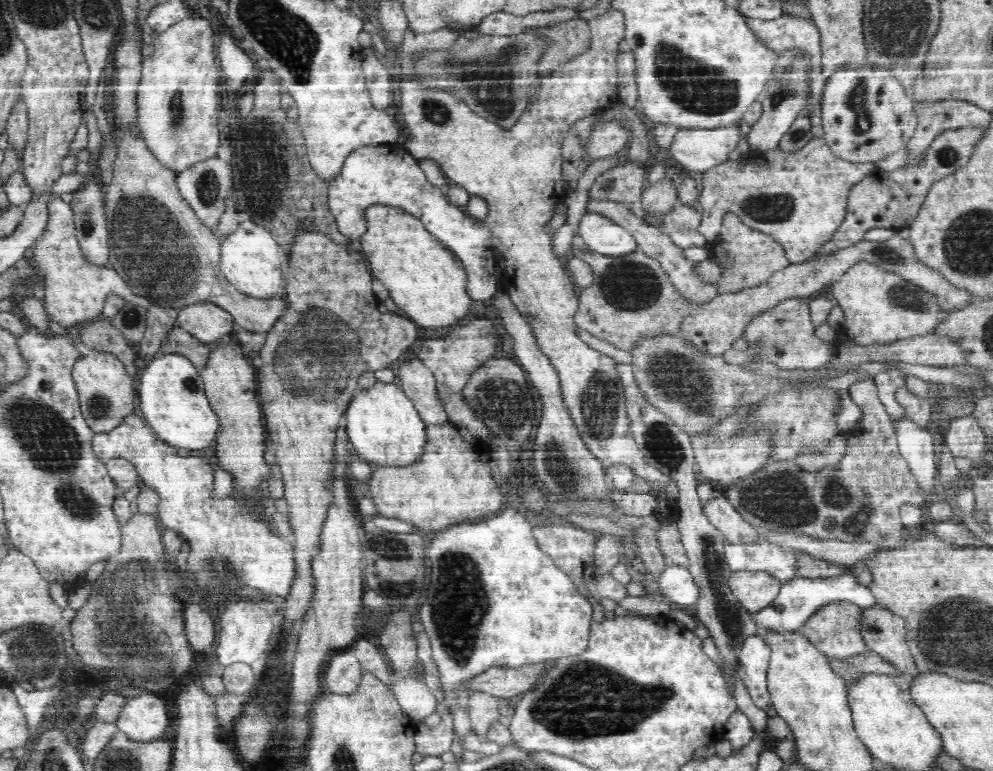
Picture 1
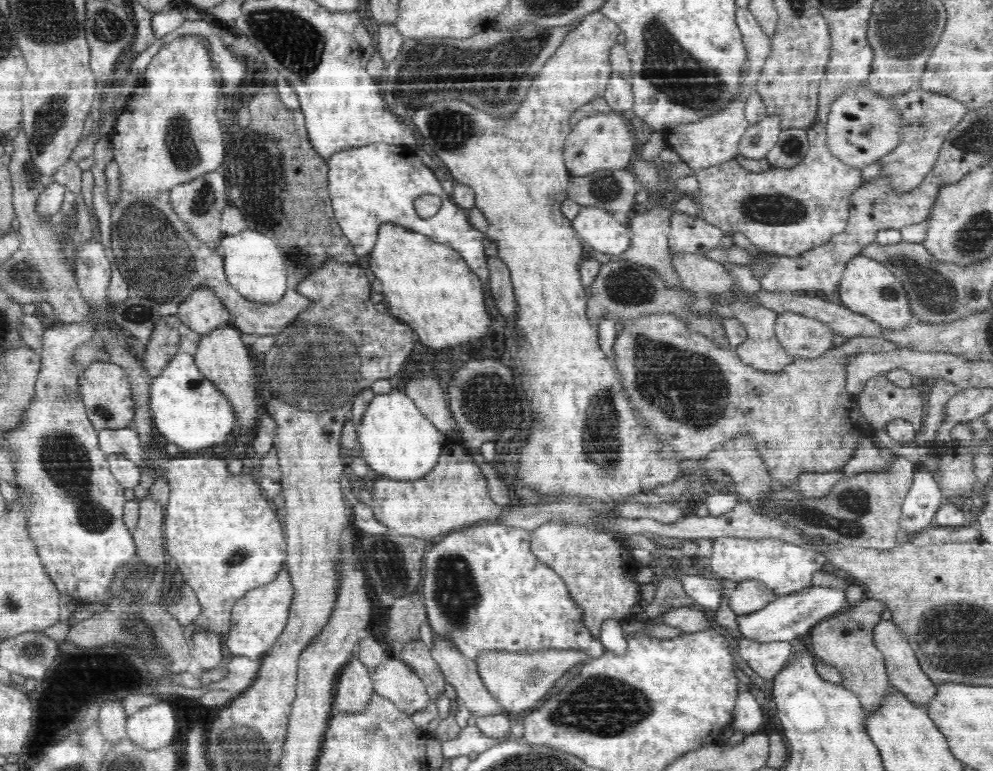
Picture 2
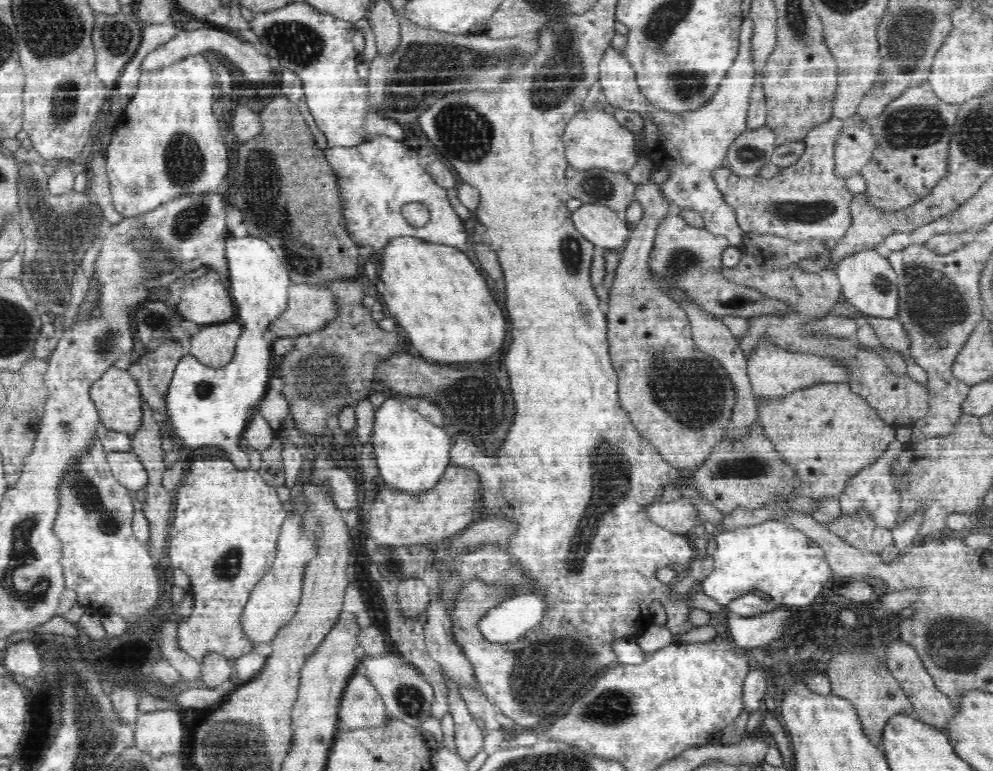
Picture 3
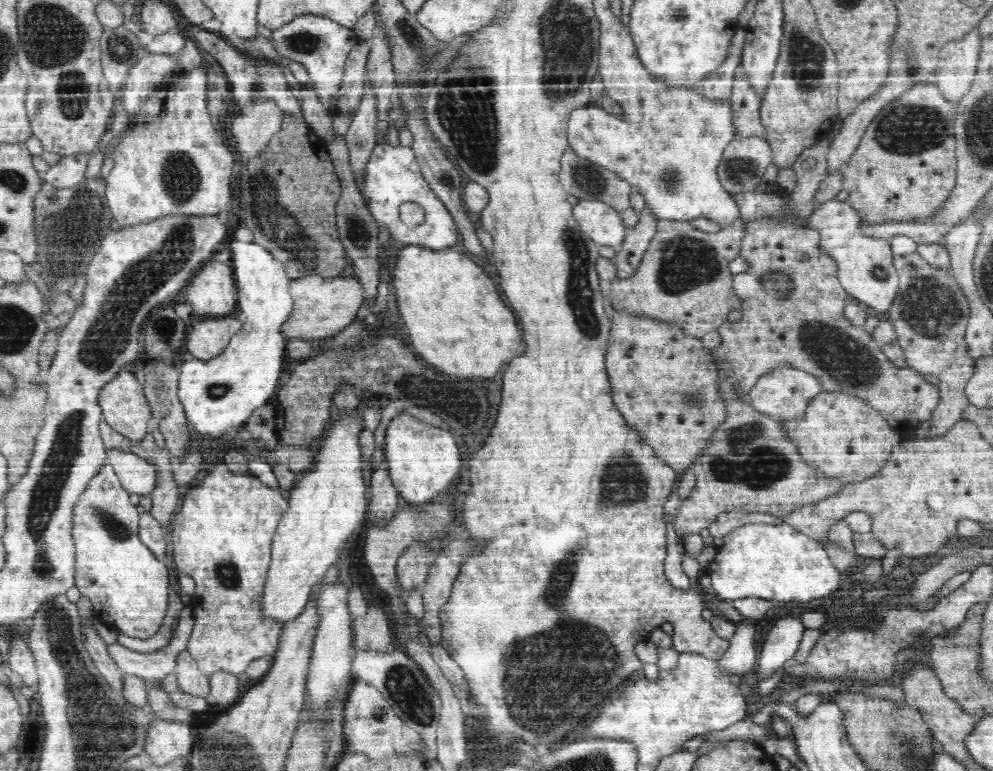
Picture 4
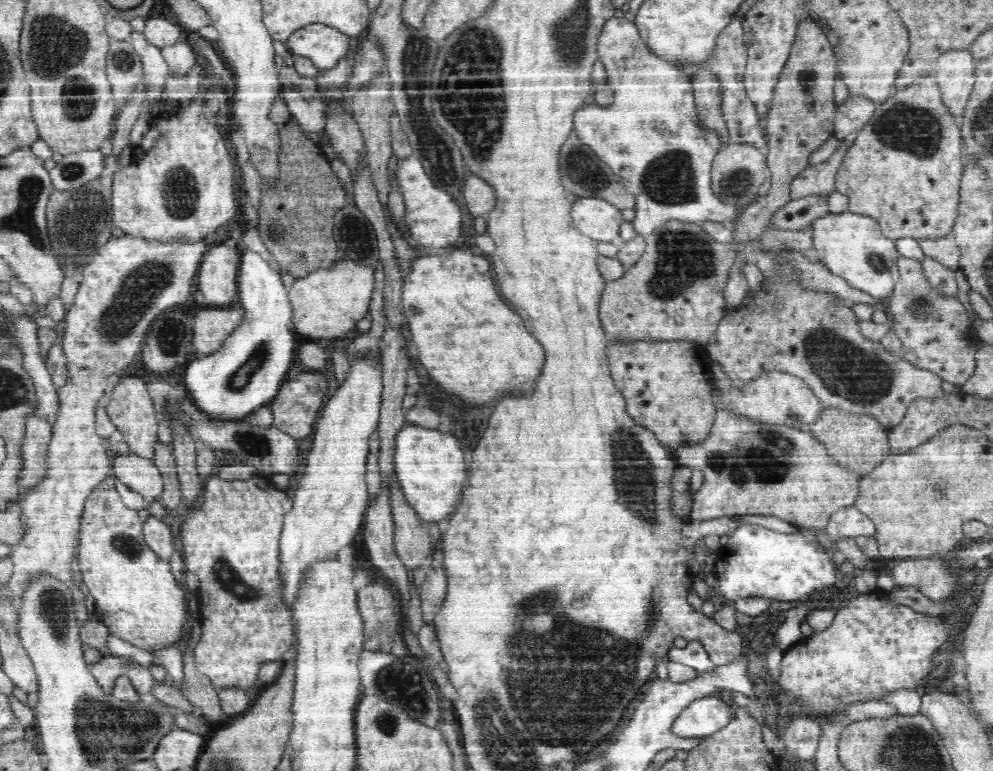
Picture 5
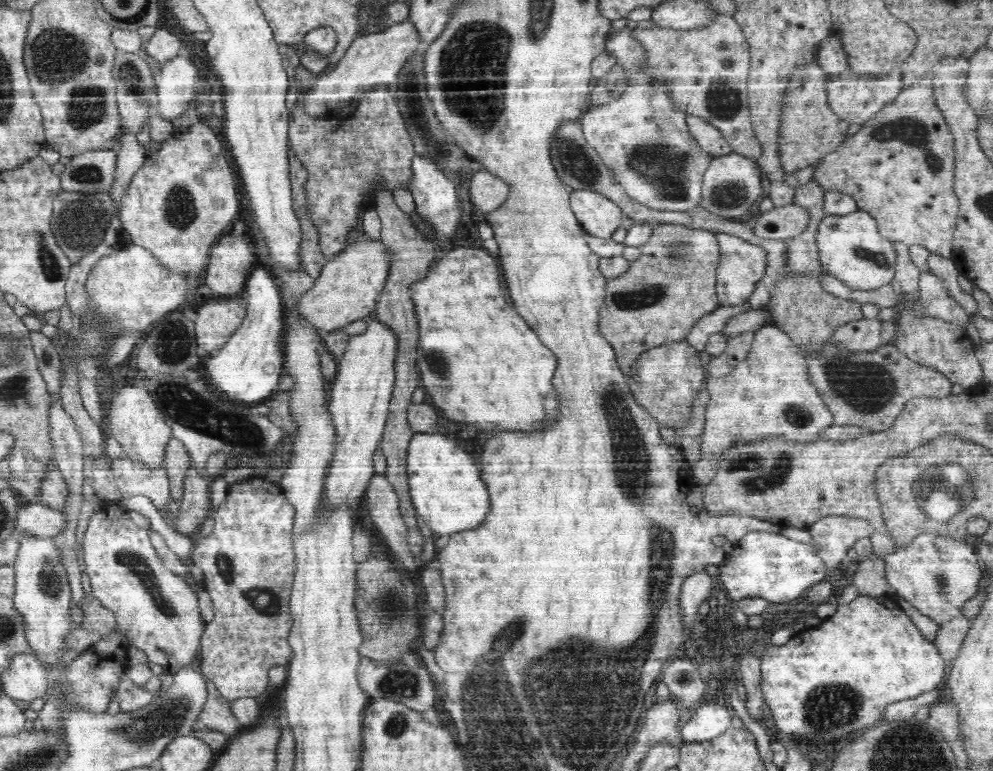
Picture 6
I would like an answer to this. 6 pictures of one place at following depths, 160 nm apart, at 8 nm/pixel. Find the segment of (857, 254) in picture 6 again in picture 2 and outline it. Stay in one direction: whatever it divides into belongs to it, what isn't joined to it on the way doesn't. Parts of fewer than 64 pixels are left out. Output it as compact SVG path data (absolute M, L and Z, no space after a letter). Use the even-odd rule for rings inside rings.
M815 122L806 132L810 147L802 162L792 168L771 167L761 173L752 173L742 168L734 158L716 166L694 170L691 178L698 182L701 198L698 204L700 211L696 216L718 227L724 234L738 231L760 251L780 256L798 256L844 232L849 219L850 195L864 183L862 171L844 164L830 152L825 124ZM858 254L846 262L838 291L846 308L873 320L881 328L900 330L914 323L914 313L910 312L910 301L904 287L881 262L866 255Z

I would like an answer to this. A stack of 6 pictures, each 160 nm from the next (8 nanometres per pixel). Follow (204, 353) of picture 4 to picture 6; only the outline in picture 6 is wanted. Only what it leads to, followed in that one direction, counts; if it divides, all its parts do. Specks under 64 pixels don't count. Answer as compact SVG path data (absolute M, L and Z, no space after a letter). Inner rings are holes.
M222 300L222 302L208 302L196 314L195 335L198 346L202 350L214 352L229 341L230 336L242 324L244 306L238 306L236 300Z

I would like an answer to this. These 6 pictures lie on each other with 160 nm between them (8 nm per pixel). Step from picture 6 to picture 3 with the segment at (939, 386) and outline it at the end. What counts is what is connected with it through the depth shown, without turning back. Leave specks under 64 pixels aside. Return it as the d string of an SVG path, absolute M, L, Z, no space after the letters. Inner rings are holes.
M744 232L742 242L738 242L738 250L742 251L742 262L734 268L722 266L721 274L724 279L748 288L755 288L766 296L781 300L787 311L779 315L754 315L748 318L746 336L738 339L744 356L752 356L762 341L778 345L791 353L812 353L815 356L830 357L844 365L850 378L847 379L850 388L865 399L870 406L877 410L878 416L892 427L912 427L929 411L929 391L925 384L917 383L906 373L896 375L878 353L864 351L858 339L858 334L849 338L832 338L829 334L817 334L809 331L810 321L820 321L830 314L834 304L838 304L841 285L836 270L829 264L829 251L824 247L820 238L808 238L802 242L794 242L781 235L758 234ZM802 260L826 260L826 267L820 271L801 270Z

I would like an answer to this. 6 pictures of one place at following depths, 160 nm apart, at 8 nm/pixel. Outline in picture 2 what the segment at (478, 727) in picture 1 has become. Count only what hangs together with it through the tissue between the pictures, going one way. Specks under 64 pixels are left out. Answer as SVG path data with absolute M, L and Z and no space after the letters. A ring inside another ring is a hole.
M434 634L430 654L439 664L445 679L454 686L457 698L464 703L472 716L488 716L502 712L502 705L492 696L480 678L477 663L459 653L445 638Z

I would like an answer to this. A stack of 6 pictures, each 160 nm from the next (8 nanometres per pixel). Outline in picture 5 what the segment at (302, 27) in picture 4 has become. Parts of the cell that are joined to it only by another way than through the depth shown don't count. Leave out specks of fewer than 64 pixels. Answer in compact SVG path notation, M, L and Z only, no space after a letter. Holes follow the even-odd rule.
M309 24L292 34L285 44L294 55L310 58L318 71L337 68L338 62L353 51L356 40L322 24Z

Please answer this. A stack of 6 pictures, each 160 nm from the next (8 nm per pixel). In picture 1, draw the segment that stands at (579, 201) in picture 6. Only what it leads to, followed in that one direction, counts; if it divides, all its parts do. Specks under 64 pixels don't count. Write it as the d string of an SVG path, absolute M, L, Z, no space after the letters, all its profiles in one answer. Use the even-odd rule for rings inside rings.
M588 212L580 220L579 234L592 251L616 257L638 250L634 237L618 223L596 212Z

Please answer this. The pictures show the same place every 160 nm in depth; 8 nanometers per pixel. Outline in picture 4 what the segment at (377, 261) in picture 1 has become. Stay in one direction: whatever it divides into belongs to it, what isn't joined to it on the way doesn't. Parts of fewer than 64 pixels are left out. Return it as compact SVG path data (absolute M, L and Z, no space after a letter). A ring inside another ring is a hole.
M404 245L400 250L398 259L396 260L396 266L393 268L390 277L392 278L393 296L395 296L395 301L397 302L397 310L404 320L404 328L408 334L410 340L410 349L415 352L415 354L420 354L428 364L436 366L441 372L446 372L448 375L456 376L458 378L494 378L498 374L498 370L504 368L504 364L508 364L512 358L520 356L522 350L524 350L524 342L522 342L522 332L516 324L516 318L512 314L512 310L500 300L492 280L484 274L484 270L474 264L470 260L469 254L464 256L460 251L456 252L455 247L448 247L440 250L432 250L423 247L422 245Z

